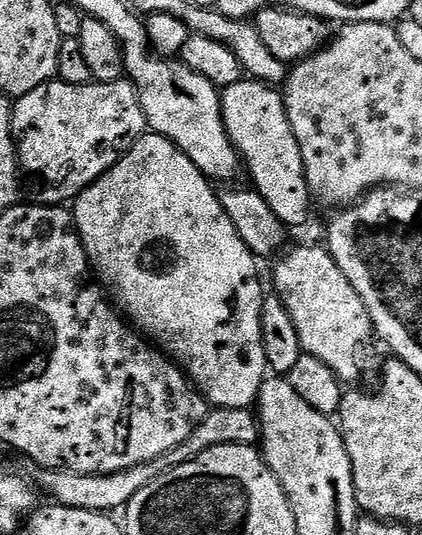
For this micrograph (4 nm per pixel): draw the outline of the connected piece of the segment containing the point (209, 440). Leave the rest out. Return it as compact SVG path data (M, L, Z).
M212 406L204 415L204 420L198 422L198 426L194 426L194 434L190 434L190 438L186 438L186 442L174 446L174 450L170 450L145 464L130 466L126 470L107 472L106 474L82 474L65 468L54 468L41 471L38 484L43 491L45 488L46 491L52 492L51 499L55 503L65 504L78 510L116 514L116 511L119 513L121 510L127 509L130 498L134 498L134 494L138 494L138 490L142 490L142 486L150 486L150 482L154 482L154 478L158 478L163 472L168 472L171 468L177 468L194 458L198 458L198 454L202 454L214 446L229 444L230 446L255 448L260 443L260 422L252 408L218 408Z

